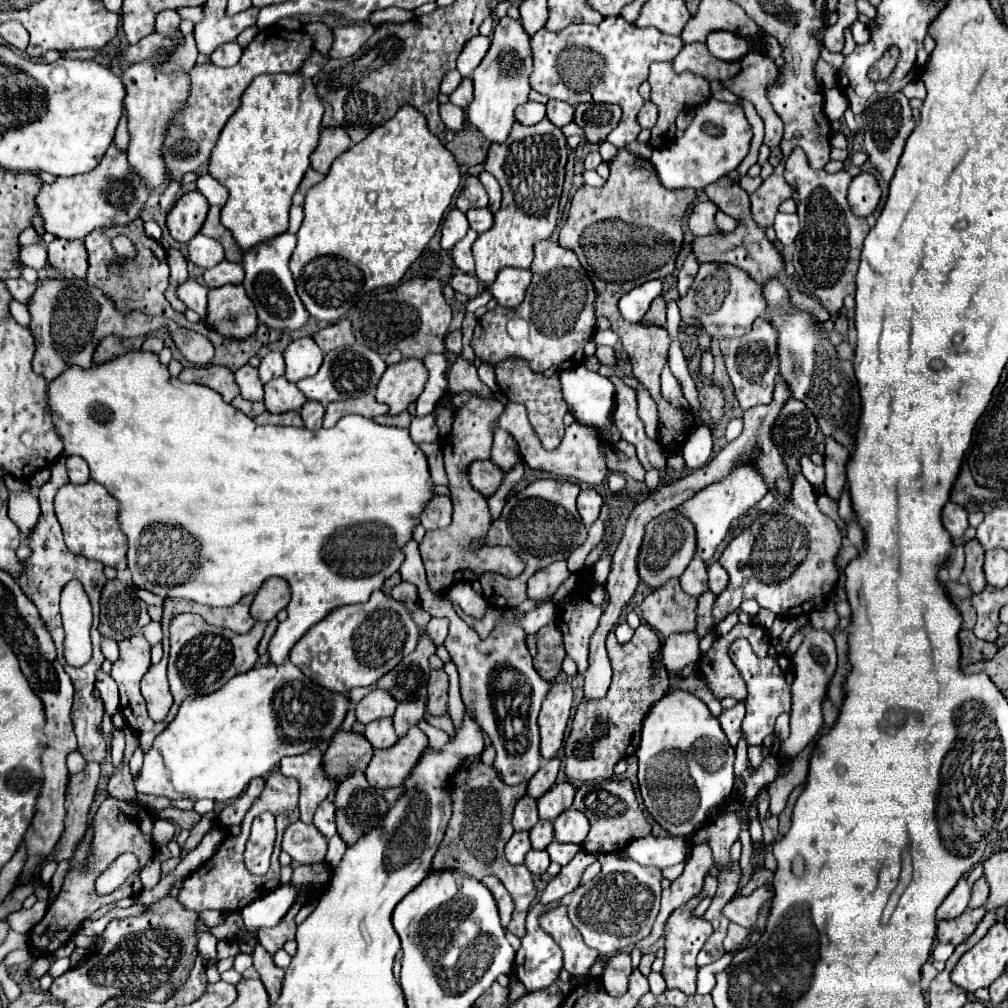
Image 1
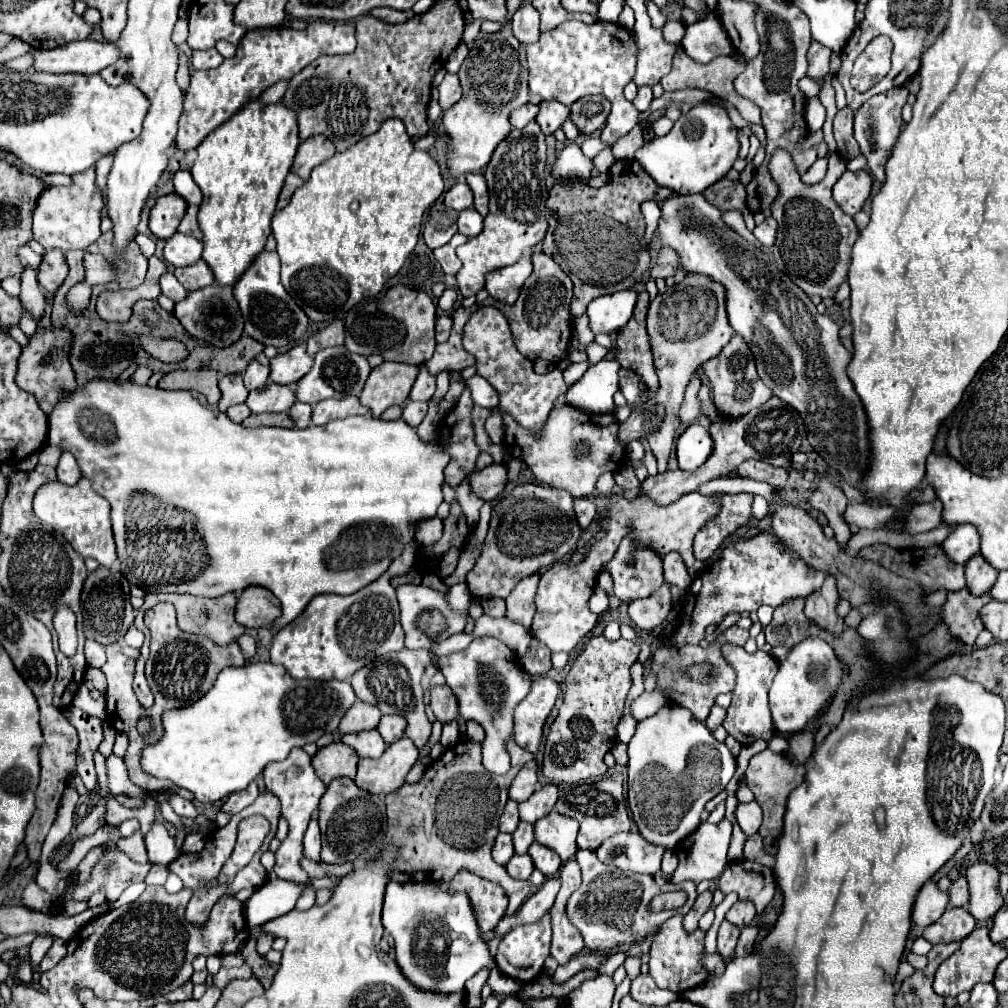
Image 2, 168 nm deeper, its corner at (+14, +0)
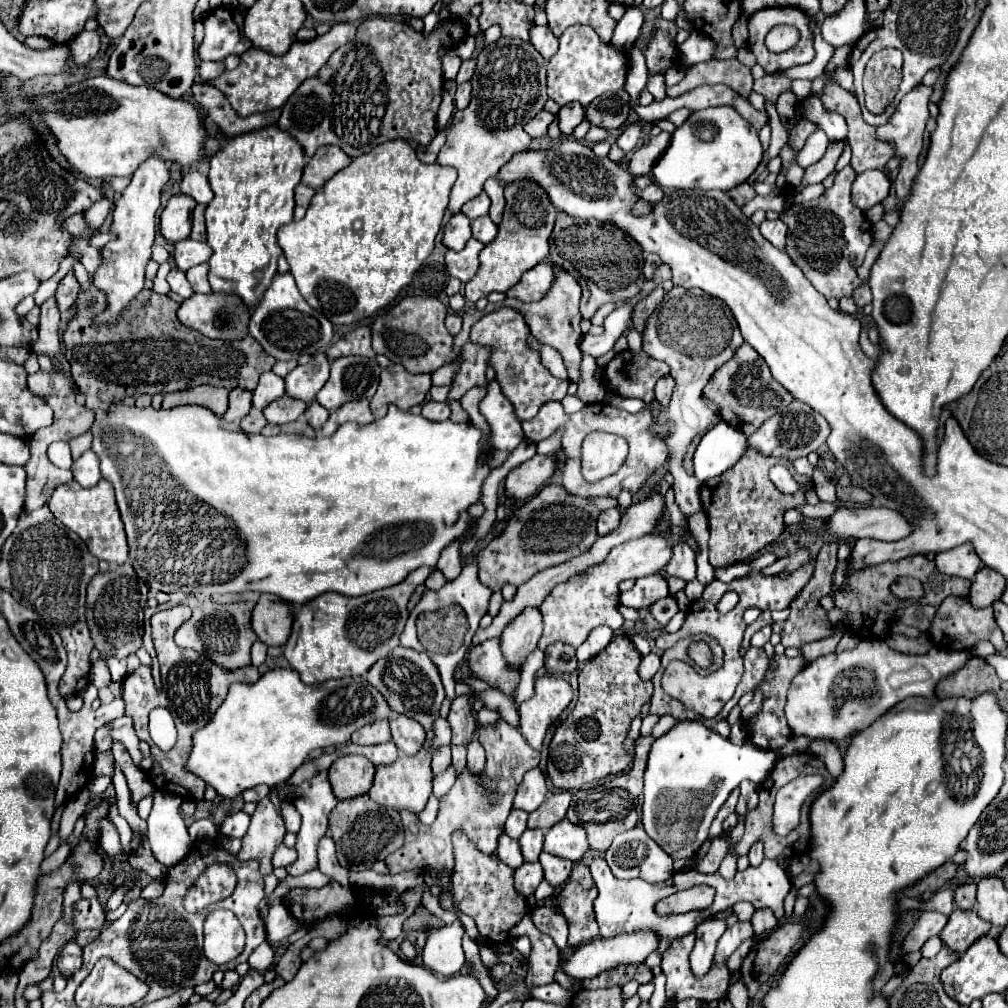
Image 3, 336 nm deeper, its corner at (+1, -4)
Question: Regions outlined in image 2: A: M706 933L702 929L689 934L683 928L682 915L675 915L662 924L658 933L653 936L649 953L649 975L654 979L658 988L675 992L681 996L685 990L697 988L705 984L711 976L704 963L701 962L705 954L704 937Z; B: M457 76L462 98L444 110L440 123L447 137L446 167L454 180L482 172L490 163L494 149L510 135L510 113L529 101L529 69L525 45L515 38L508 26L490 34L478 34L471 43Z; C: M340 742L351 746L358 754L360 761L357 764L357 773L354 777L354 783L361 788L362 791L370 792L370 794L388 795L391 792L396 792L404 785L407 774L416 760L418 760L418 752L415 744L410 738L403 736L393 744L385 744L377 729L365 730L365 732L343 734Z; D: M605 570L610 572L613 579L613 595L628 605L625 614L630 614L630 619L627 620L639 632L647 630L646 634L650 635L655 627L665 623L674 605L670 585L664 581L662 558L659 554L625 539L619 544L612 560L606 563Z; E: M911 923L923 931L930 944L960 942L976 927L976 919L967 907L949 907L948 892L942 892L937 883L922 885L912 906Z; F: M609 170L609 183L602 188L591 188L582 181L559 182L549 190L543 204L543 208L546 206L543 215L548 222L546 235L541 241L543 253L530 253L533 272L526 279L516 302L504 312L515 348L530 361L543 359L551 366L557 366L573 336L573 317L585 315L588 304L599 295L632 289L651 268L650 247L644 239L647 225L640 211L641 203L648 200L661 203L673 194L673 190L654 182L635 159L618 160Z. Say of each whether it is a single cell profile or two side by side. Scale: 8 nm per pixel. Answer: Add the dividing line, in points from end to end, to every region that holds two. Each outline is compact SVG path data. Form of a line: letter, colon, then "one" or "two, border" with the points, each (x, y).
A: one
B: one
C: two, border (387, 745), (377, 757), (361, 758)
D: two, border (665, 583), (649, 595), (634, 599), (629, 605)
E: two, border (948, 907), (937, 919), (922, 930)
F: two, border (542, 253), (549, 255), (571, 279), (572, 299), (569, 304), (569, 312), (573, 316)

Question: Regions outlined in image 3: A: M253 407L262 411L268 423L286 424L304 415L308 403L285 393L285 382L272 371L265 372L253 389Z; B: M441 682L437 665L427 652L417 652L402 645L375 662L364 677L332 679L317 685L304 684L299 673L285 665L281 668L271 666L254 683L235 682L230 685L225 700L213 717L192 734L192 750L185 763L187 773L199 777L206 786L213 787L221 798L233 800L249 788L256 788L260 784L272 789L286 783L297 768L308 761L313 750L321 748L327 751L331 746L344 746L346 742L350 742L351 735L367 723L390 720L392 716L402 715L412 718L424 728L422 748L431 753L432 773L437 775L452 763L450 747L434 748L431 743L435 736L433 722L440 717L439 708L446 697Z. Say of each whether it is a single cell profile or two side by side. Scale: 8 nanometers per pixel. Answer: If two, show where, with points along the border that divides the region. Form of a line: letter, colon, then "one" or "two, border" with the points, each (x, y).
A: two, border (286, 393), (273, 399), (261, 410)
B: two, border (365, 676), (366, 680), (382, 696), (392, 715)

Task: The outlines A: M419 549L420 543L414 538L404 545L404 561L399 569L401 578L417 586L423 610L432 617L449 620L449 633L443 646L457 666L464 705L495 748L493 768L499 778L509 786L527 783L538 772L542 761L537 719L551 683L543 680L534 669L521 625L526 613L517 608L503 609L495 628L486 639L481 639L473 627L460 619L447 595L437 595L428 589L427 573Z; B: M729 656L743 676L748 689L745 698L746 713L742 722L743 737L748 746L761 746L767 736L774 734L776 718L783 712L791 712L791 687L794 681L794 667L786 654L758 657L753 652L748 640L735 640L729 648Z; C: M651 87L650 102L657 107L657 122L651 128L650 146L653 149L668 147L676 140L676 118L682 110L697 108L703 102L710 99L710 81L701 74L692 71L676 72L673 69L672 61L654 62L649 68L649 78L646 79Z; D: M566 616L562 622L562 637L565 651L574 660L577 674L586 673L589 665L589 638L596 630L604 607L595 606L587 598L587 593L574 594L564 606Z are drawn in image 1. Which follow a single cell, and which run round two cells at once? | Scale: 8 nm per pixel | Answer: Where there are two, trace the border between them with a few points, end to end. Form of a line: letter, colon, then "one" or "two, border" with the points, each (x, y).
A: one
B: one
C: one
D: one

